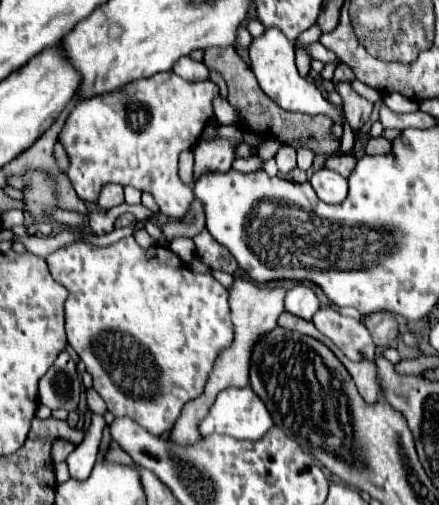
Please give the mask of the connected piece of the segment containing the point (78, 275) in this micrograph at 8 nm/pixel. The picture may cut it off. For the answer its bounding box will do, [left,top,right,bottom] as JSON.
[45,238,233,436]

